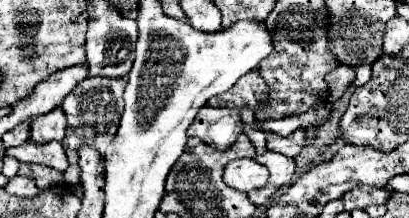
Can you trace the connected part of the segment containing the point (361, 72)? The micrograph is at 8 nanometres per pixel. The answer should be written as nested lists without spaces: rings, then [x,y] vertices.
[[[360,65],[360,67],[356,67],[356,81],[354,81],[352,89],[356,89],[356,87],[362,87],[366,81],[370,81],[370,75],[372,75],[372,69],[370,69],[370,65]]]

